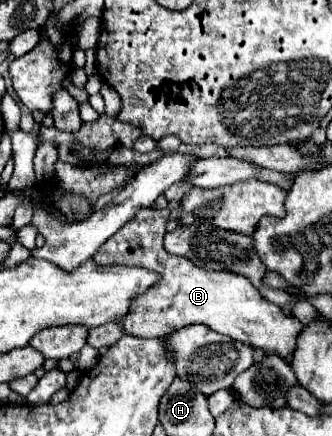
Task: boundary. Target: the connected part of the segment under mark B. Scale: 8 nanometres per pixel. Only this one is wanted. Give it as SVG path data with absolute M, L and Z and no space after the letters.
M168 208L140 210L94 256L100 264L144 266L162 276L156 288L150 288L144 296L136 298L132 312L122 322L124 332L138 338L162 338L184 326L204 324L218 334L248 344L250 348L260 348L266 356L274 354L284 360L290 358L304 324L294 316L286 316L280 306L264 300L260 292L252 288L250 280L244 280L244 276L238 276L236 272L204 270L182 256L168 254L162 248L168 214Z

